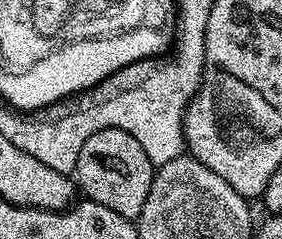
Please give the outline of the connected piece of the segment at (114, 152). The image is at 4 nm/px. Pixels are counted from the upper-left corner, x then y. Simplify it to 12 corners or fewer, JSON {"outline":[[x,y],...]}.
{"outline":[[130,132],[89,133],[74,178],[85,199],[136,220],[150,156]]}

